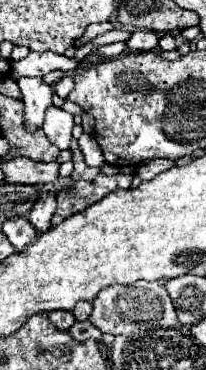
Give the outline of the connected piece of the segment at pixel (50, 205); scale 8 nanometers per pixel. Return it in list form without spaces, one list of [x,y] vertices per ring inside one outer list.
[[[45,192],[45,196],[41,196],[37,204],[33,204],[29,212],[29,222],[35,226],[37,232],[45,232],[51,228],[51,216],[55,214],[55,208],[55,196],[49,196],[49,192]]]

